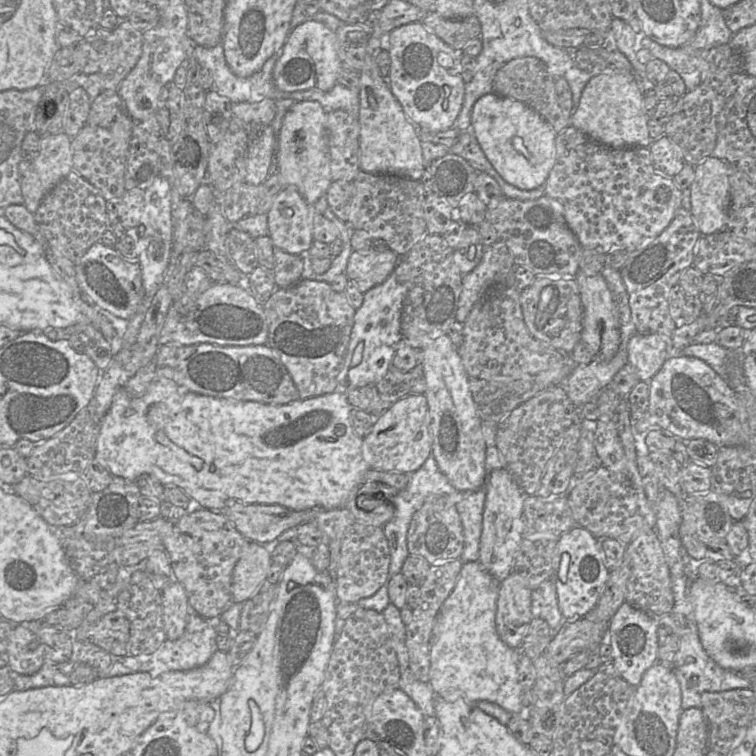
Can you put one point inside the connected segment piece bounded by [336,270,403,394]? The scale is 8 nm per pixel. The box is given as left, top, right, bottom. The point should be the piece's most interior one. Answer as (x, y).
(376, 332)

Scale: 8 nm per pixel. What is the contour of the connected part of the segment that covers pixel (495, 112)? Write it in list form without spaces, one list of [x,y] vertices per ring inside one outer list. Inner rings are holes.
[[[491,92],[475,102],[471,126],[487,159],[506,182],[523,190],[545,184],[556,161],[558,133],[534,109],[521,101]]]

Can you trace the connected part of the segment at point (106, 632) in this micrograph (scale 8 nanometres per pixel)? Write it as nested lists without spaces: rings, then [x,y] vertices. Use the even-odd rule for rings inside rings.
[[[112,611],[101,617],[90,631],[89,641],[110,654],[129,655],[130,622],[121,611]]]

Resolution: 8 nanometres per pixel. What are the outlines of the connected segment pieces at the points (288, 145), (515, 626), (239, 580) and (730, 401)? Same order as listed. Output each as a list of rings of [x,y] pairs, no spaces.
[[[303,100],[295,104],[286,113],[276,145],[277,171],[282,175],[286,186],[295,187],[305,201],[314,205],[318,199],[326,195],[332,180],[331,160],[328,146],[327,112],[318,101]]]
[[[515,572],[499,583],[496,630],[512,649],[520,649],[533,619],[531,594],[526,580]]]
[[[248,541],[233,569],[233,603],[243,603],[255,593],[266,579],[271,563],[270,553],[263,545]]]
[[[672,346],[663,366],[648,382],[650,388],[648,410],[642,420],[633,421],[633,432],[634,429],[644,432],[650,426],[658,425],[683,441],[701,438],[712,442],[717,447],[736,446],[746,442],[747,415],[733,389],[705,361],[696,357],[681,355],[680,352]]]

